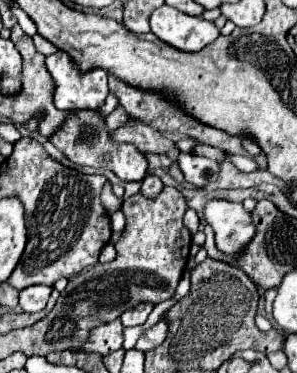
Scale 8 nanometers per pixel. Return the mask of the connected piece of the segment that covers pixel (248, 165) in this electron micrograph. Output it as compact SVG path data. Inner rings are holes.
M226 153L226 159L230 159L232 165L236 165L240 171L244 173L250 173L256 169L256 161L254 159L248 159L248 157L240 157L240 155L228 155Z

